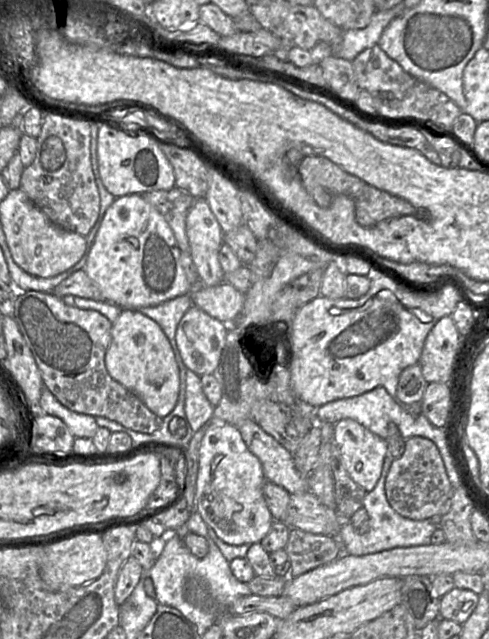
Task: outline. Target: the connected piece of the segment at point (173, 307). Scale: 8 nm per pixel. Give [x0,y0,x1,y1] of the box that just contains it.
[139,294,191,352]

